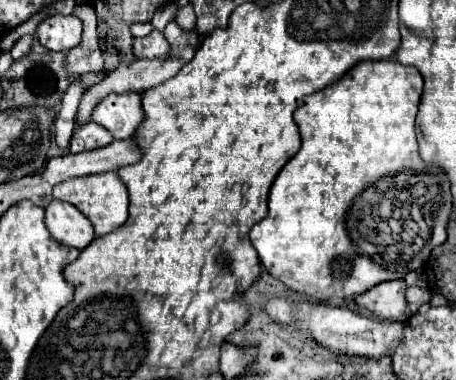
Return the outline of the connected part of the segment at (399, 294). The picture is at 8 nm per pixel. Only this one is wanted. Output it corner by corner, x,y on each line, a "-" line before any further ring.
402,279
378,283
374,289
358,295
354,301
360,309
370,311
374,317
392,319
406,315
406,283

